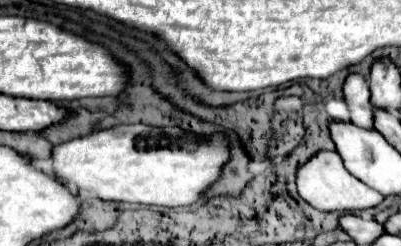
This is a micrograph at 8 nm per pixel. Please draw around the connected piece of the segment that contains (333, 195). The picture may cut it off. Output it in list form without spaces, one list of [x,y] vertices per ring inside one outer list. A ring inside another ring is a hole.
[[[319,152],[309,162],[305,162],[305,166],[301,166],[297,172],[297,190],[307,204],[321,212],[359,212],[375,208],[385,200],[385,196],[381,196],[377,190],[369,188],[353,174],[349,174],[337,152]]]

